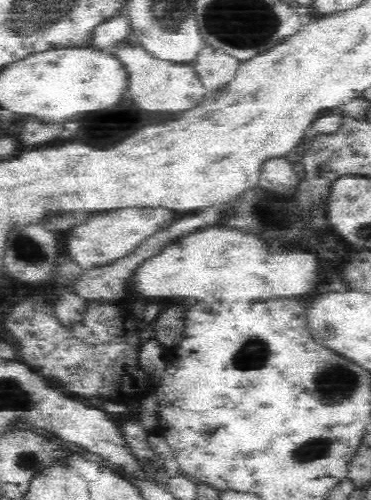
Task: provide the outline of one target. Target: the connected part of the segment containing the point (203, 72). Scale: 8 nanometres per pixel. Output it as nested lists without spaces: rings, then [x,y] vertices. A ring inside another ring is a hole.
[[[204,47],[191,70],[208,92],[222,89],[235,78],[239,61]]]

